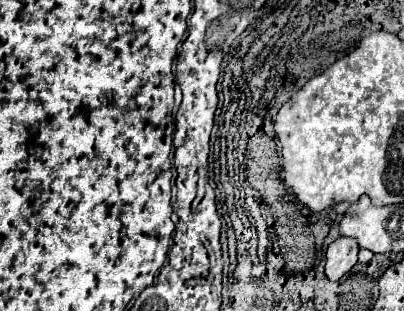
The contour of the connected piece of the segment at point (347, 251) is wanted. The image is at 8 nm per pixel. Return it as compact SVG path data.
M340 236L326 250L326 276L328 280L340 280L358 260L358 244L354 240Z

